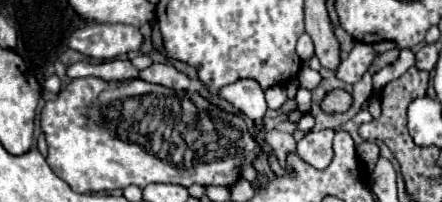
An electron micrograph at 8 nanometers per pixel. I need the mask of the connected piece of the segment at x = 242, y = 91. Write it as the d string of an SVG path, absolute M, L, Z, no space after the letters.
M240 79L236 83L230 83L220 89L220 97L232 103L236 109L240 109L246 117L250 117L256 125L256 129L264 131L262 119L266 115L266 101L264 101L264 91L260 85L252 79Z

